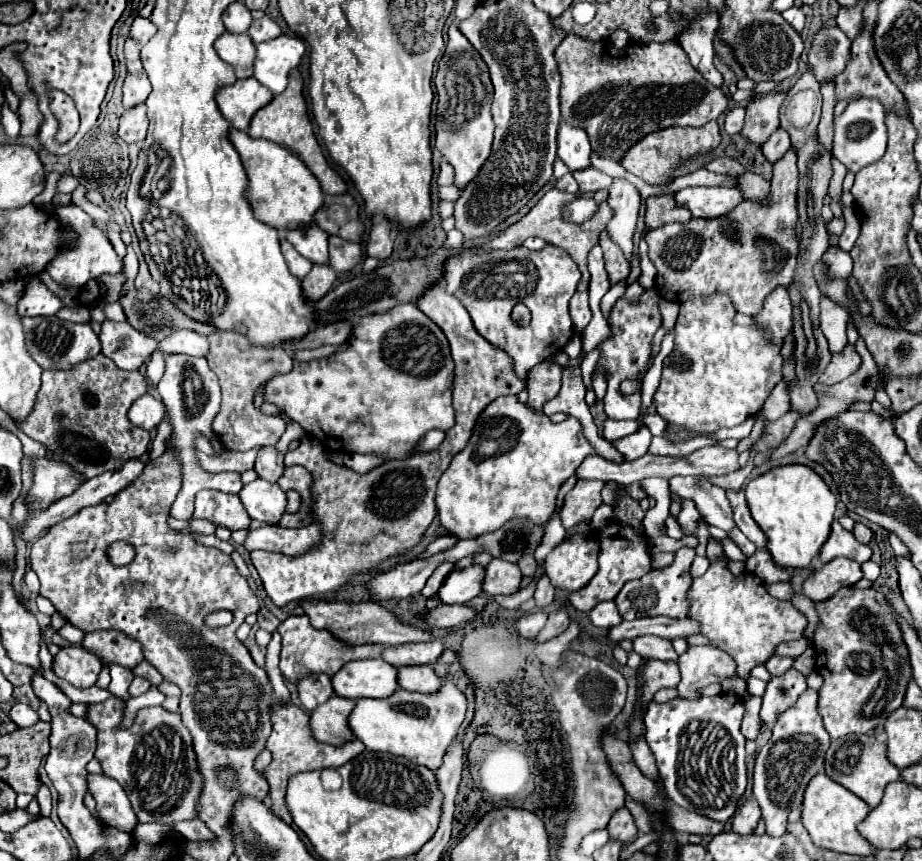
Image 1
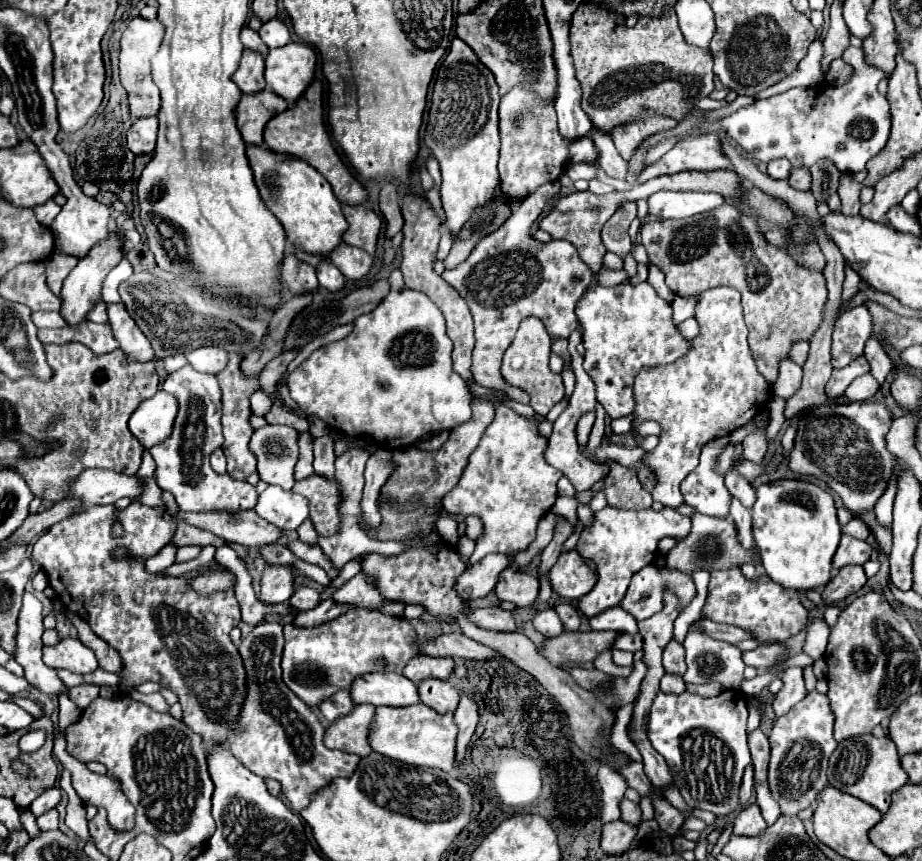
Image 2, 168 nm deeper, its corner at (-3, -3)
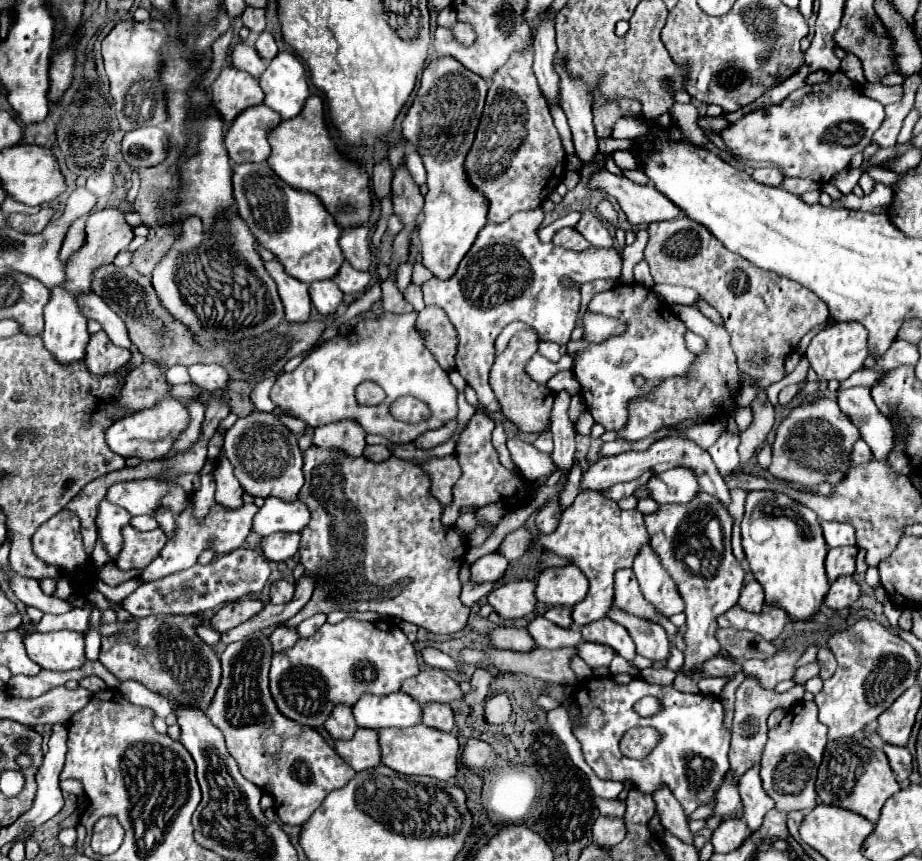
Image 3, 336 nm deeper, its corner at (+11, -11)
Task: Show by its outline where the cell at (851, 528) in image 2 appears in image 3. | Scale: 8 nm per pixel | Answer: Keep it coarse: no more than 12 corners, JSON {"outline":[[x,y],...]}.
{"outline":[[822,523],[826,543],[854,543],[852,525]]}

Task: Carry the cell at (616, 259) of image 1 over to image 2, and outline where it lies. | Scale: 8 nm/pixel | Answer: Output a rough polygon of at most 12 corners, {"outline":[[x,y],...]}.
{"outline":[[632,201],[606,221],[602,241],[608,251],[624,257],[632,241],[628,227],[638,213]]}

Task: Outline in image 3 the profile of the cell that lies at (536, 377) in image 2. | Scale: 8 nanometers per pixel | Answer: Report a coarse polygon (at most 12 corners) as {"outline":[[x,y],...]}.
{"outline":[[532,331],[496,355],[490,387],[522,431],[542,433],[554,393],[524,371]]}

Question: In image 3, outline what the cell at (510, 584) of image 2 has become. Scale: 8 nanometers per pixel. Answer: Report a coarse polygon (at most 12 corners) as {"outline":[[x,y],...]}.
{"outline":[[508,581],[488,595],[502,619],[534,611],[536,581]]}

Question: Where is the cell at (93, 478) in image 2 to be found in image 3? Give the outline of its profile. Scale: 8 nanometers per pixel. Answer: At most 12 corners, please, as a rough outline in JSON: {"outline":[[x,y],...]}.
{"outline":[[152,479],[120,481],[106,501],[132,515],[150,515],[166,495]]}

